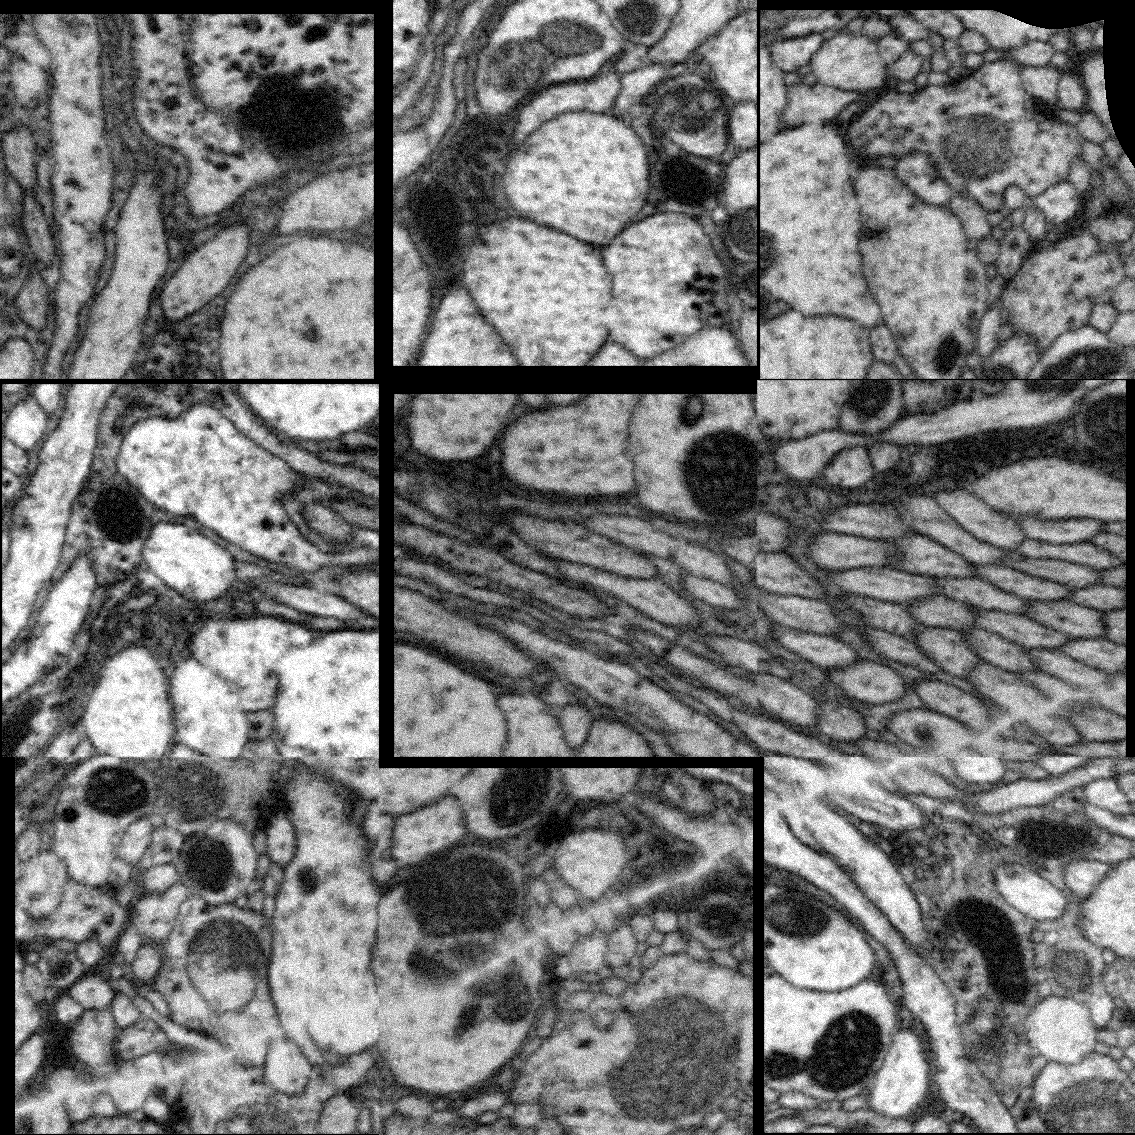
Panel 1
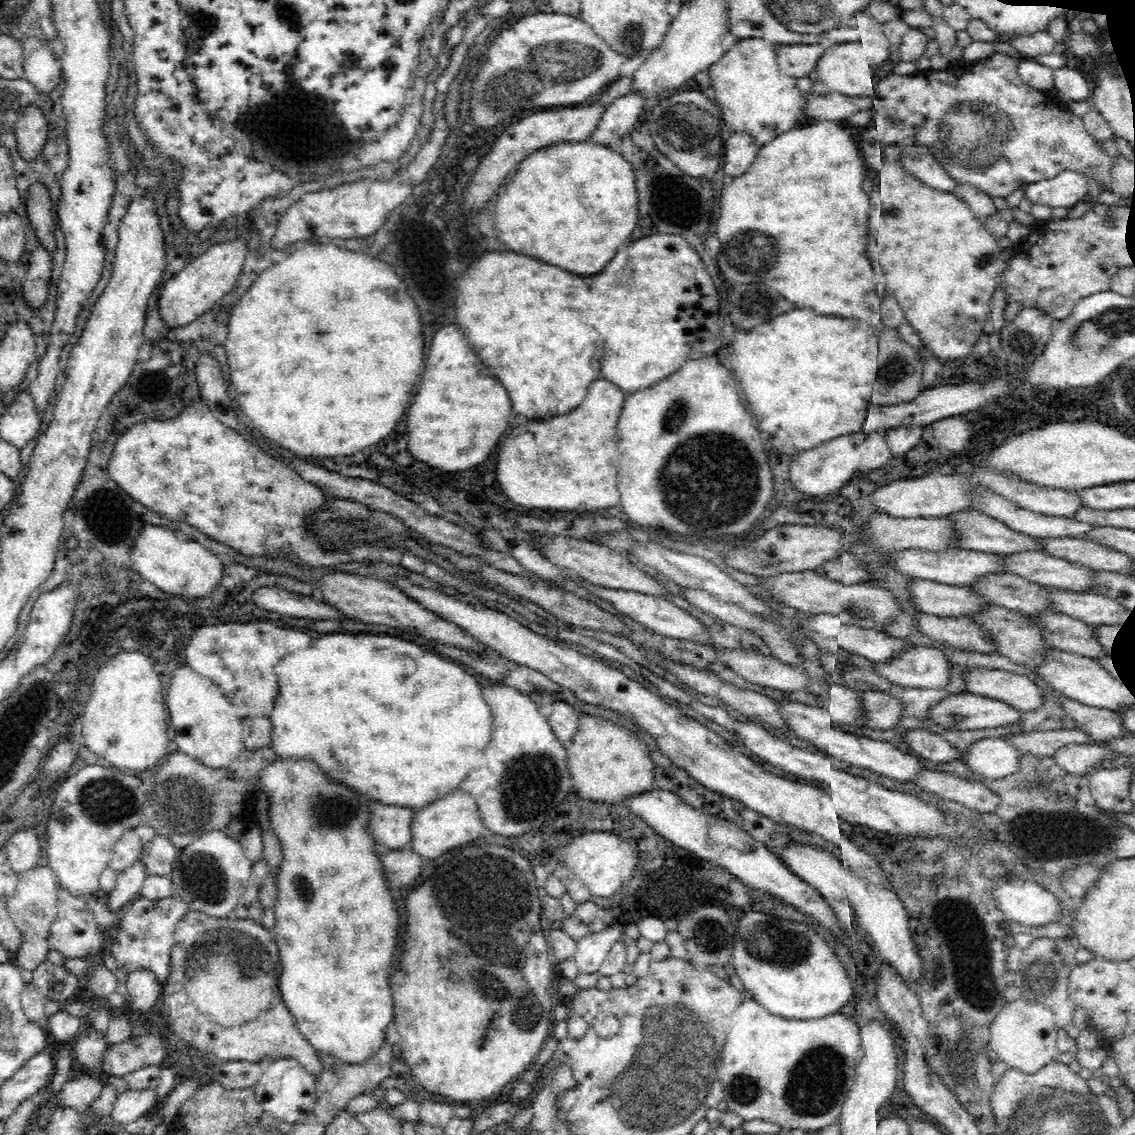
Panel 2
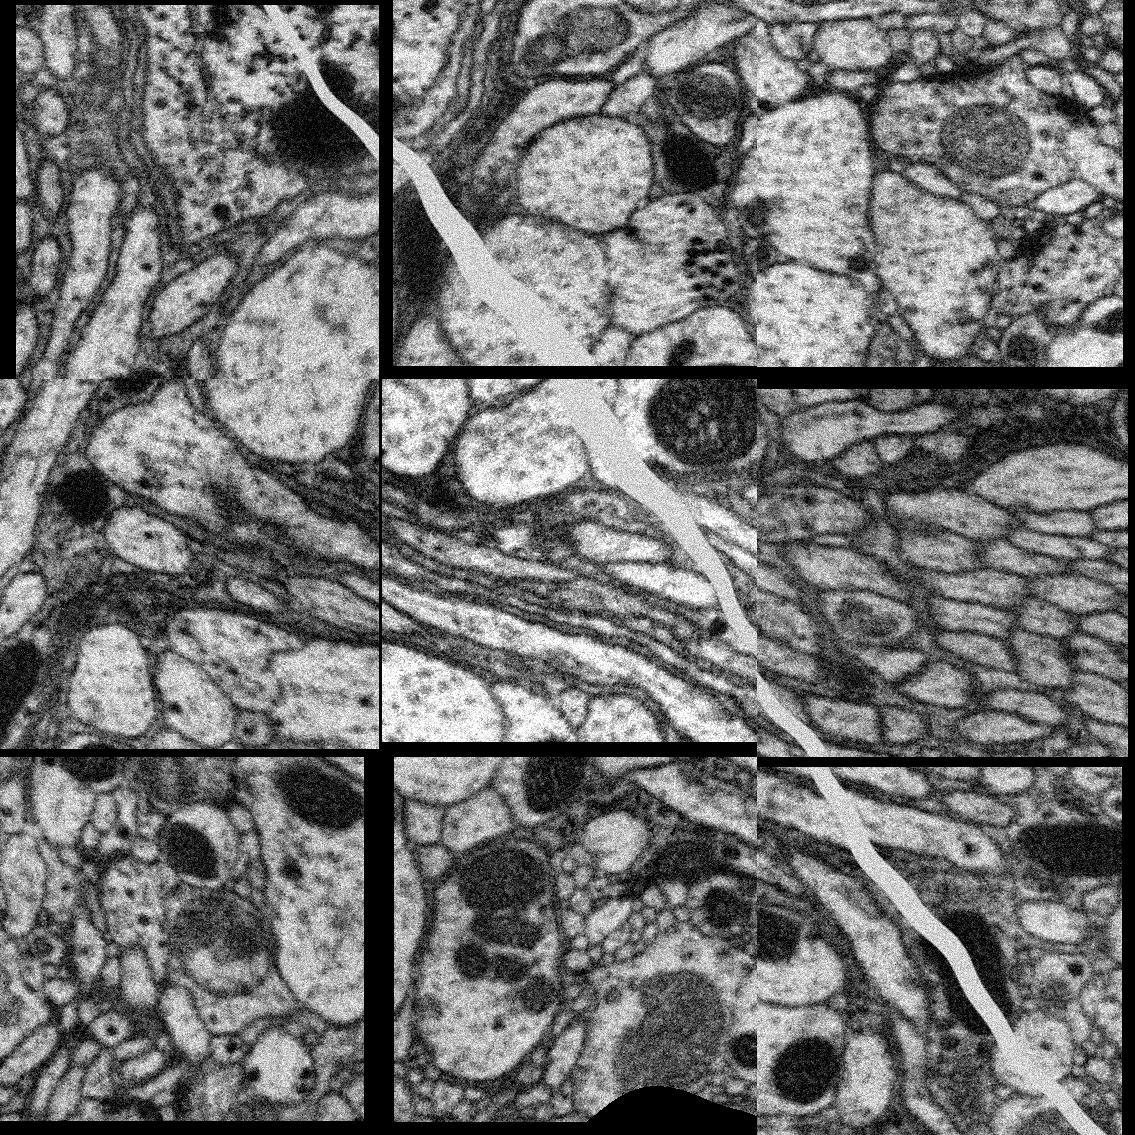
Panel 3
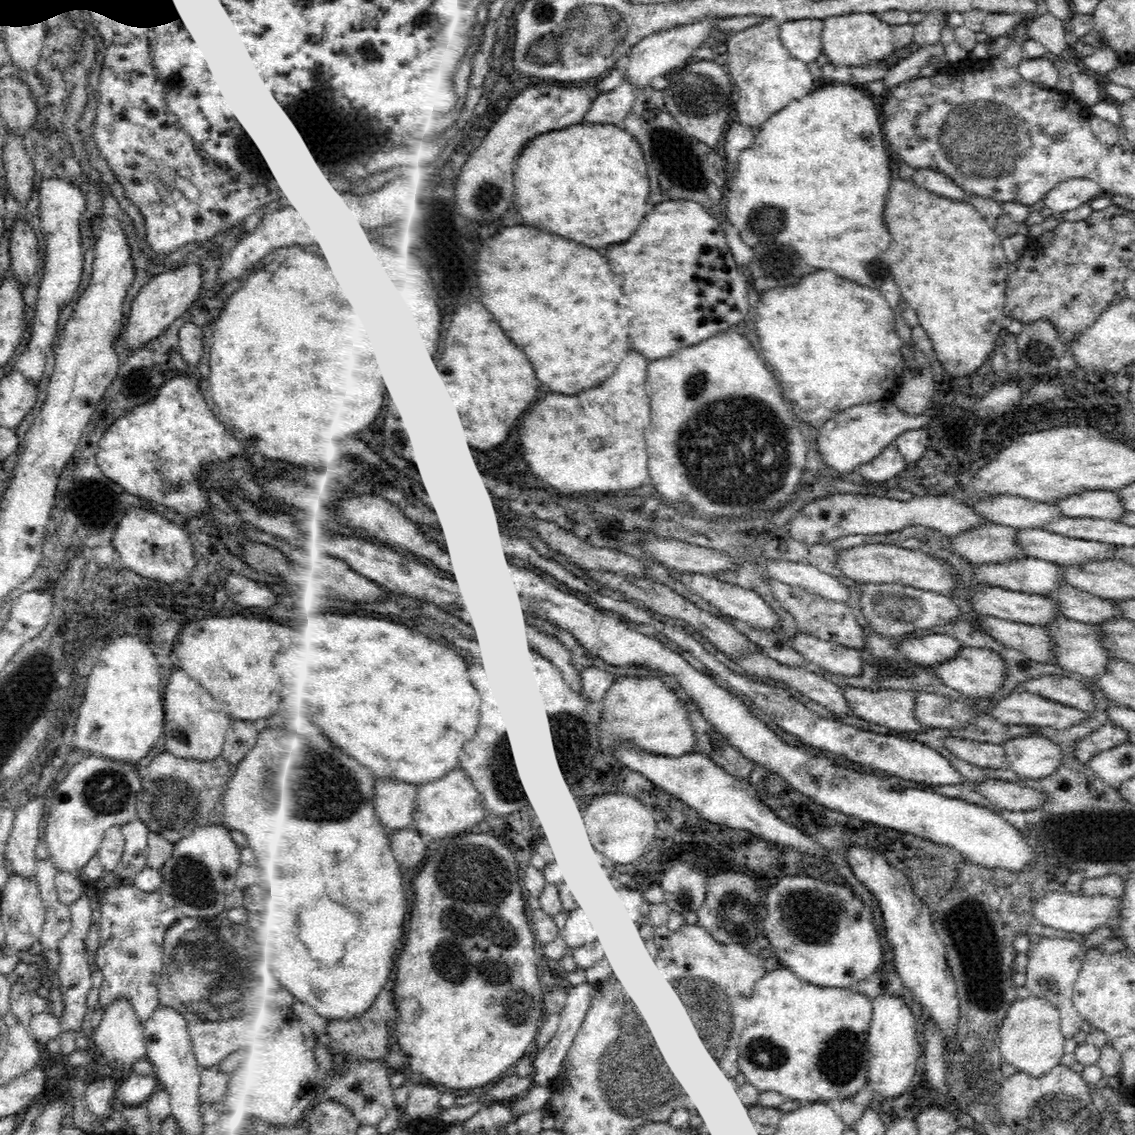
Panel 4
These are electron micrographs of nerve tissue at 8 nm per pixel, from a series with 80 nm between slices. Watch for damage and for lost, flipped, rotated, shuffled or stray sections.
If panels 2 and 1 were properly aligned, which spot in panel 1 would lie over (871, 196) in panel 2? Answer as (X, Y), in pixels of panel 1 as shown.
(865, 188)

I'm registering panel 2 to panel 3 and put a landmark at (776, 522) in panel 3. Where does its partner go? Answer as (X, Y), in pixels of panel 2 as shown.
(786, 559)

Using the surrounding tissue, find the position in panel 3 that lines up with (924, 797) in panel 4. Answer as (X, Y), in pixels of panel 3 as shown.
(907, 812)

